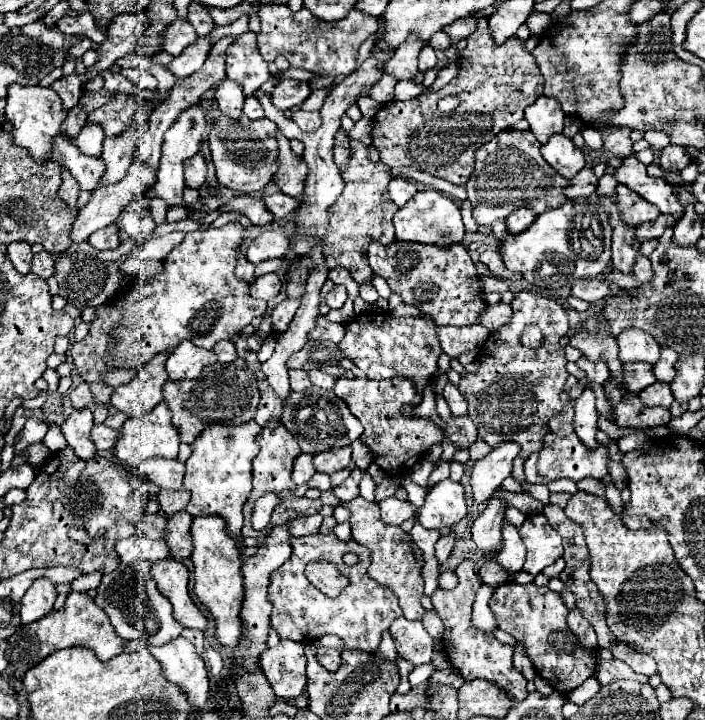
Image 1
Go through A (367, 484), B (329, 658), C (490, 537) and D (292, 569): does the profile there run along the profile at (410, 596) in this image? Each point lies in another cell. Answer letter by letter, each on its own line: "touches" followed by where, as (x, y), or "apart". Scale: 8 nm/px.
A: touches (365, 498)
B: apart
C: apart
D: touches (376, 580)

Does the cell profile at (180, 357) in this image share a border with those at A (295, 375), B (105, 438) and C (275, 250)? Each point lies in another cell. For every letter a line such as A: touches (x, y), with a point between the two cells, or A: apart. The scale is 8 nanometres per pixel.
A: apart
B: apart
C: apart

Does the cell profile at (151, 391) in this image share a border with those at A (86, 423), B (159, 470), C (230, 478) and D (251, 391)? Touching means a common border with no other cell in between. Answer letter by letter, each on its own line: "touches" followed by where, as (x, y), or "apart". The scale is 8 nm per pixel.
A: apart
B: apart
C: apart
D: touches (162, 389)

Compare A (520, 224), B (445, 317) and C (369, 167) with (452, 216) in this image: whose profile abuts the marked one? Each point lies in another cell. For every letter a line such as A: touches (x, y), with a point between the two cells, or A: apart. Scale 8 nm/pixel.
A: apart
B: touches (439, 244)
C: touches (393, 224)

